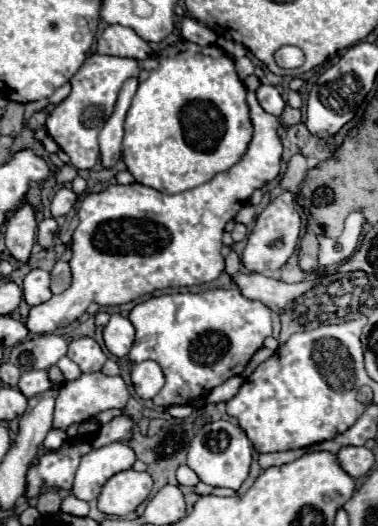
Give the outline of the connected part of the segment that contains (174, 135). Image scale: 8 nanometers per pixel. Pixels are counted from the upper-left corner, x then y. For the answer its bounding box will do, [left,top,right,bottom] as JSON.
[122,40,252,194]

